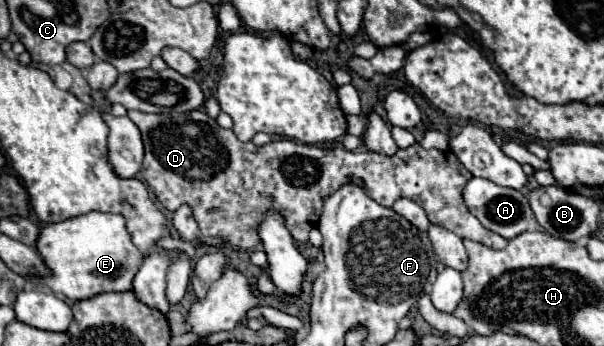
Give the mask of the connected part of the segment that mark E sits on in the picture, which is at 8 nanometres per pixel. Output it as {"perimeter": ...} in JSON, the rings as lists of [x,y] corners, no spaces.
{"perimeter":[[[90,212],[64,222],[46,224],[38,238],[38,252],[52,270],[52,276],[36,278],[36,282],[72,300],[92,298],[102,292],[130,290],[132,278],[144,262],[144,254],[132,244],[126,218],[104,212]]]}

